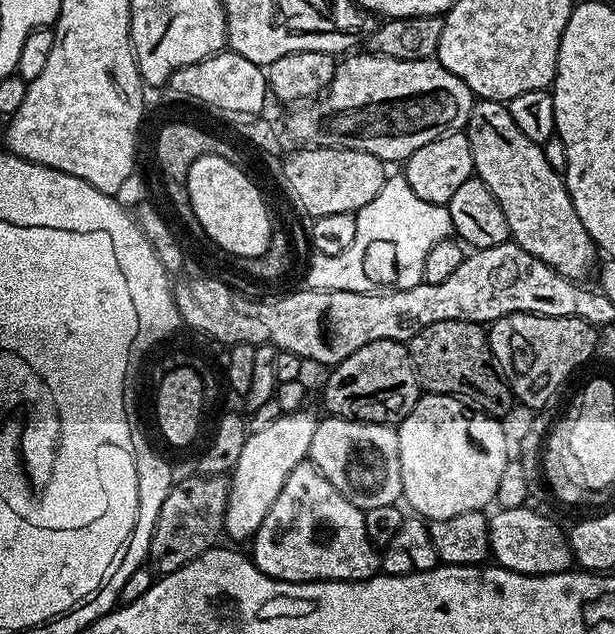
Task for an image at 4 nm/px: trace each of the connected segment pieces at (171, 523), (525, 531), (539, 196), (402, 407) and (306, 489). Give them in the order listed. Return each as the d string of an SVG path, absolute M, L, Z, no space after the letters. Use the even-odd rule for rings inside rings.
M195 474L189 480L173 483L170 494L164 496L162 510L158 510L158 522L152 531L152 541L148 547L147 563L153 573L167 574L186 566L194 558L217 547L219 536L224 532L224 502L228 499L228 480L223 475L209 476Z
M532 506L523 508L500 508L491 513L488 521L490 530L491 559L501 568L509 568L511 572L521 572L524 576L549 576L555 572L566 572L573 567L574 557L568 544L565 529L560 529L548 516L535 512Z
M477 99L470 110L466 135L470 142L475 175L487 186L490 194L498 198L498 206L502 206L502 214L506 214L511 239L519 248L526 250L526 254L546 262L546 266L558 270L558 274L562 274L567 280L587 281L587 276L591 272L593 275L598 264L596 244L590 238L586 226L582 226L578 210L574 210L574 202L568 193L565 177L556 172L554 166L550 166L550 162L546 162L543 147L526 138L526 134L522 134L522 130L514 126L514 118L510 118L507 103Z
M379 340L362 346L350 358L331 369L328 381L324 384L324 404L331 415L340 416L344 420L363 420L366 424L399 425L407 418L410 410L414 410L416 401L422 395L420 382L416 378L416 370L412 366L412 357L407 347L399 340Z
M310 462L290 470L282 494L274 498L270 514L251 541L250 559L276 580L369 580L381 571L380 552L366 538L364 513Z

